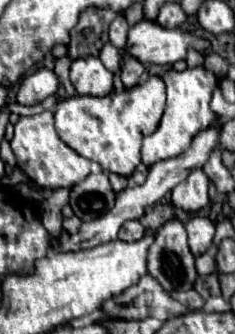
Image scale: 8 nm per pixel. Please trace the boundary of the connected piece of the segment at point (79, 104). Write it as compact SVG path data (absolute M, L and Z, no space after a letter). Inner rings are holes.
M148 77L144 83L126 89L122 95L106 97L68 97L56 107L56 131L60 139L78 155L100 163L106 171L130 177L140 165L142 139L152 135L164 113L166 91L160 77Z

